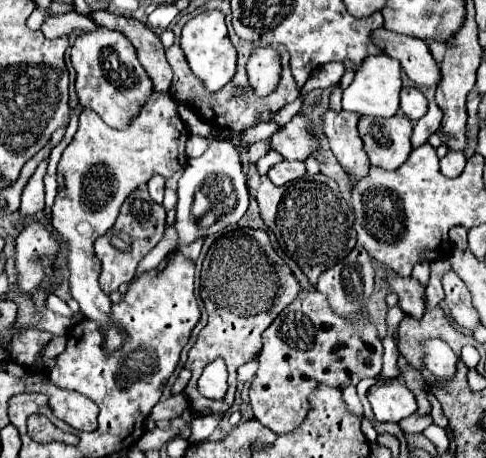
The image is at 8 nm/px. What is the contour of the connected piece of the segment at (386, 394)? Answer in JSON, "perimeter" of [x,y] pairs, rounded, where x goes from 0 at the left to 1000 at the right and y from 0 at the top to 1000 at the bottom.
{"perimeter":[[[823,828],[765,841],[757,849],[757,876],[765,884],[774,919],[786,924],[819,924],[860,893],[852,858]]]}

